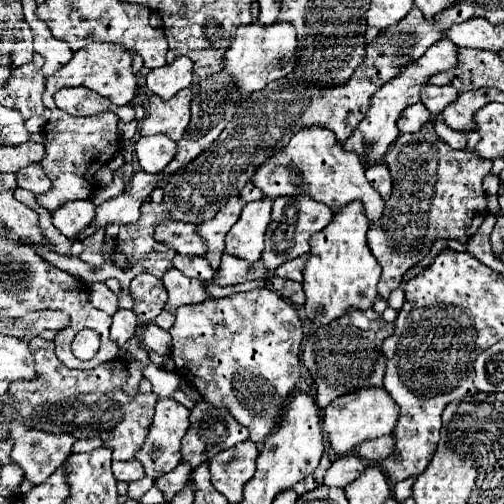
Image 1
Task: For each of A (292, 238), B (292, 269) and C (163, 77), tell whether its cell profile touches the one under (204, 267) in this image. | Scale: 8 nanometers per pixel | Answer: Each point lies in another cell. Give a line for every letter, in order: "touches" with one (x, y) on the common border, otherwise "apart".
A: apart
B: apart
C: apart

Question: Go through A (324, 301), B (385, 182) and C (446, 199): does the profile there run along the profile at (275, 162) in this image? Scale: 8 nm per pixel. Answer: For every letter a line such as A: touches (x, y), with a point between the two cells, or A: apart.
A: touches (363, 209)
B: touches (372, 186)
C: touches (382, 215)

